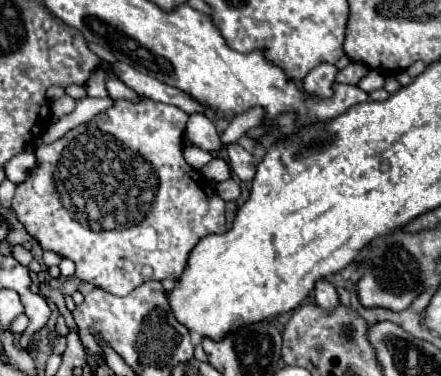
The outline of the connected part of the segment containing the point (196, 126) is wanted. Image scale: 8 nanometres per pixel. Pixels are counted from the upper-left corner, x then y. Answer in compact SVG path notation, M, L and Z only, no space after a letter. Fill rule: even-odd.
M193 113L189 115L189 121L187 121L187 131L185 131L187 139L203 149L203 151L221 151L223 149L223 143L221 143L221 137L213 125L213 121L207 117L207 115L201 115L201 113Z

